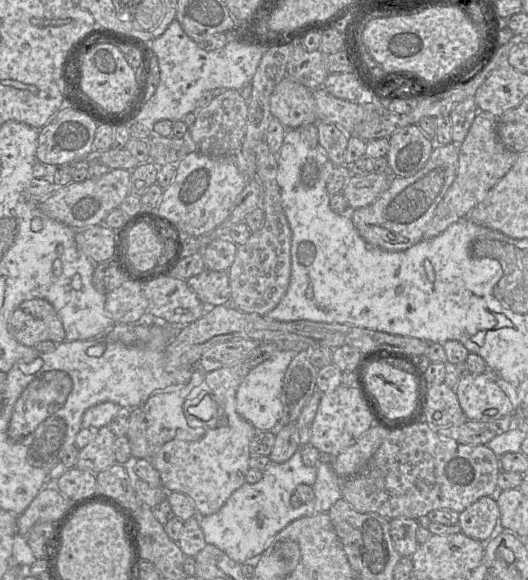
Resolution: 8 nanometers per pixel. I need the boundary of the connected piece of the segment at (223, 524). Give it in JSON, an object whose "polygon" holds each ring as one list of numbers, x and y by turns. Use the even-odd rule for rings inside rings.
{"polygon":[[297,450,293,456,283,463,270,463,263,471,263,477,255,484,245,482,236,489,227,499,224,505,215,513,200,516,200,527,203,531,206,543,212,544,224,551,232,560,243,564,247,559,261,555,274,536,284,529,289,523,304,516,312,516,325,513,342,498,342,479,335,473,329,464,328,458,323,456,316,466,308,467,303,463,301,450],[299,484,308,484,313,487,314,499,303,503,297,508,291,506,290,497]]}

